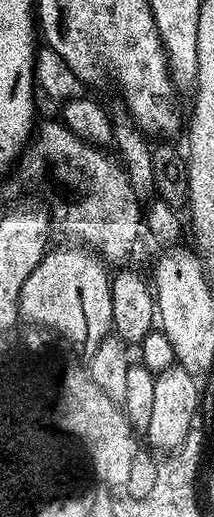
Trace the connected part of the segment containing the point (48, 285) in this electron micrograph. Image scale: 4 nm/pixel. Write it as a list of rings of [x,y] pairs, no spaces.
[[[80,245],[72,246],[76,247],[64,247],[61,251],[49,250],[40,264],[30,273],[26,283],[22,285],[19,314],[24,319],[28,318],[29,324],[46,327],[53,333],[61,331],[76,343],[84,343],[88,339],[89,348],[95,349],[113,330],[110,271],[97,252]]]

